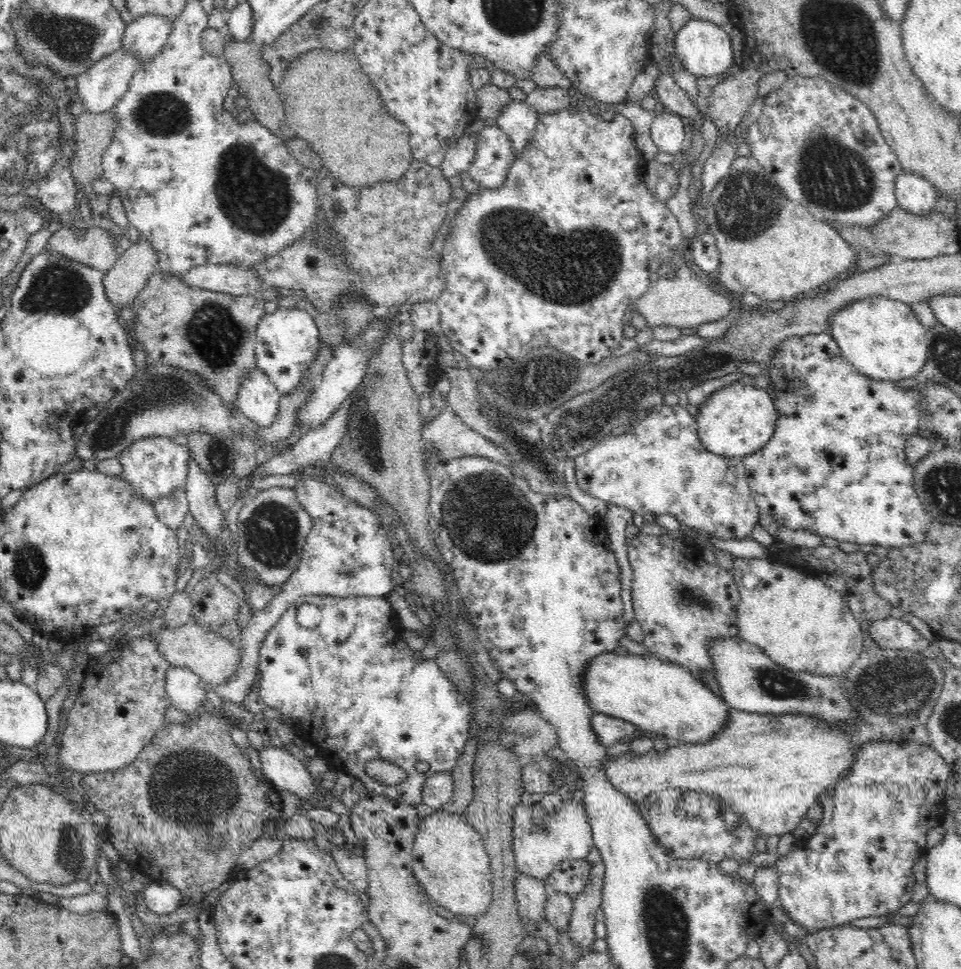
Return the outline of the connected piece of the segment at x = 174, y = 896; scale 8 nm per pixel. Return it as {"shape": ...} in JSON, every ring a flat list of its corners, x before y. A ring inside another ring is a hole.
{"shape":[[152,882,143,890,142,903,154,914,170,914,180,908,181,902,180,891,168,883]]}

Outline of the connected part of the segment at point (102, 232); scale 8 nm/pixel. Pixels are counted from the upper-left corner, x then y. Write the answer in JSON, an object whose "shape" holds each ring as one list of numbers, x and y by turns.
{"shape":[[63,226,53,233,45,250,105,273,117,260,114,251,118,245,106,229,98,226,85,229,75,230,74,227]]}

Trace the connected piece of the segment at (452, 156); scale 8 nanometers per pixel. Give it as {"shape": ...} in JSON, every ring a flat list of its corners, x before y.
{"shape":[[477,134,463,135,448,150,442,164,439,166,442,175,446,176,446,179,452,176,460,176,461,173,470,169,470,165,473,164,475,159,476,139]]}

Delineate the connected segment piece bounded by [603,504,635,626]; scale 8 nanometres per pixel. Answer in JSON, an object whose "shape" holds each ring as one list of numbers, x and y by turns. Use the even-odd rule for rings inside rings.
{"shape":[[607,504,606,514,603,517,606,532,610,539,610,549,616,556,618,568,620,569,620,583,622,584,622,598,624,621,626,626,635,619,633,602,631,597,632,591,632,569,628,560,625,530,629,521,632,521,632,510,622,508,622,506,614,506]]}

